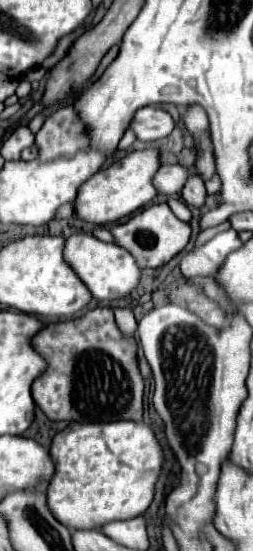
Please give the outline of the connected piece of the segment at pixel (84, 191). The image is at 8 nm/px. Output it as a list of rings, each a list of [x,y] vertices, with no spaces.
[[[160,149],[132,151],[124,159],[112,163],[108,169],[102,169],[96,175],[92,175],[78,189],[76,215],[84,221],[104,225],[104,223],[112,223],[122,217],[128,217],[140,207],[144,207],[146,203],[154,201],[158,197],[158,189],[154,187],[154,175],[162,167],[160,155],[162,155]]]

